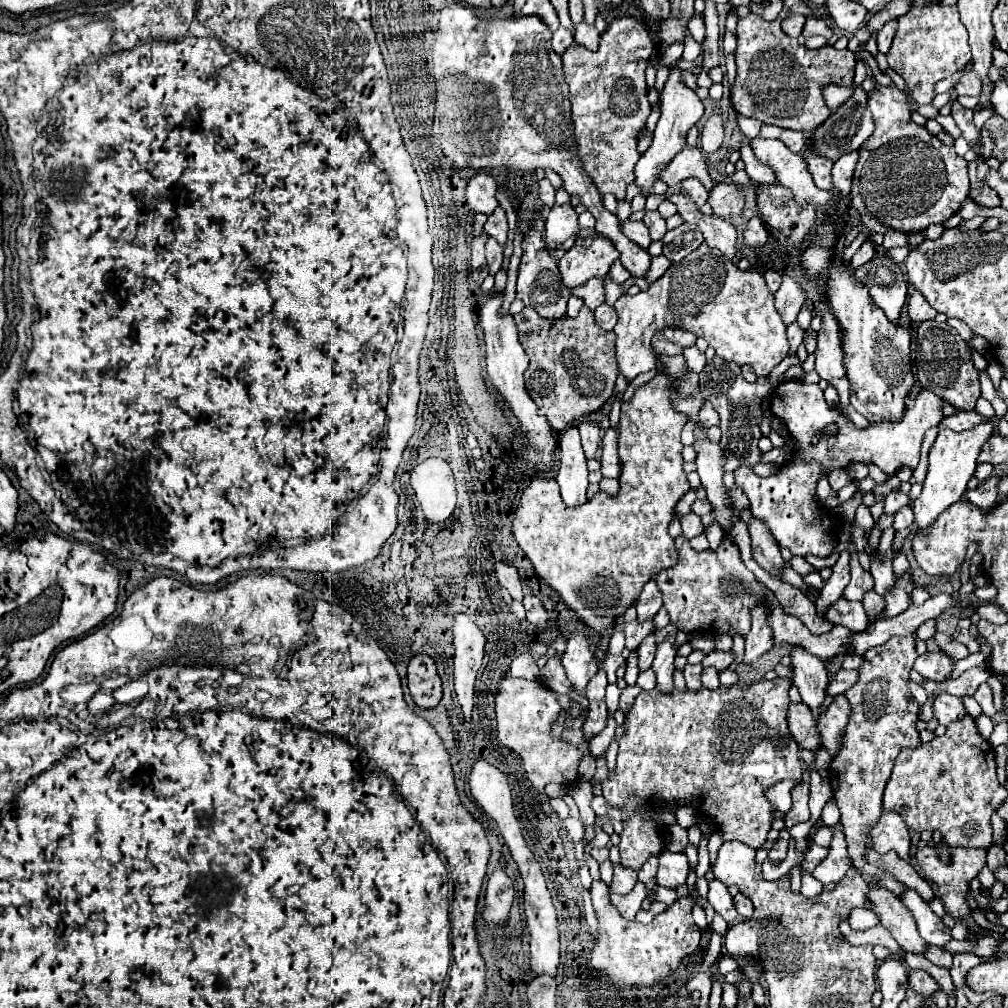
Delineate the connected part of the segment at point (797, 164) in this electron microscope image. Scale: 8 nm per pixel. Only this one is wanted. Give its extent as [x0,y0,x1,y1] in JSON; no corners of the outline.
[751,137,837,209]

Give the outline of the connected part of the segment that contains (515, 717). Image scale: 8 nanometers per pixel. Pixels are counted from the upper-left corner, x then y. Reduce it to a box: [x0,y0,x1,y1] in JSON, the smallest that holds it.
[491,679,585,789]

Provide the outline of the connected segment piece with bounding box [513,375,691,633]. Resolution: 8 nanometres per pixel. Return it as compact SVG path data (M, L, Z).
M655 375L649 383L639 387L631 401L621 403L621 433L619 433L619 497L609 499L603 491L597 493L585 505L569 509L557 489L555 479L533 479L523 491L513 519L513 535L525 555L531 559L537 575L549 583L563 601L579 613L579 617L597 633L609 631L615 619L635 605L643 585L651 581L659 571L677 563L677 549L667 533L667 525L675 515L677 501L691 489L683 471L683 443L679 439L685 427L685 417L673 411L669 401L669 379Z

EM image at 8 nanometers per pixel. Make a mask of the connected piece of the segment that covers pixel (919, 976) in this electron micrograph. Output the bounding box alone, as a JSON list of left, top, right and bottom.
[909,971,941,995]

